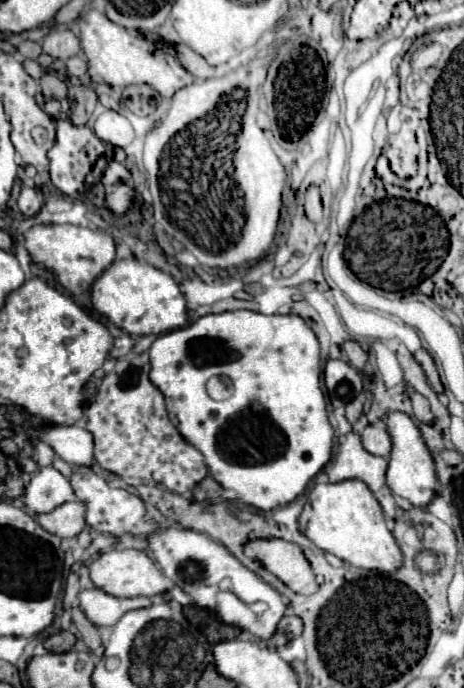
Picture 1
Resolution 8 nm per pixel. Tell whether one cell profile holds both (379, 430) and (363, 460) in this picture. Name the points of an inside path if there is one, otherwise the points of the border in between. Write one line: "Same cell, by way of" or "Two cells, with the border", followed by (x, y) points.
Two cells, with the border (360, 433), (363, 447), (367, 451), (369, 451), (369, 453), (372, 453), (373, 455), (378, 455), (379, 457), (388, 458)

